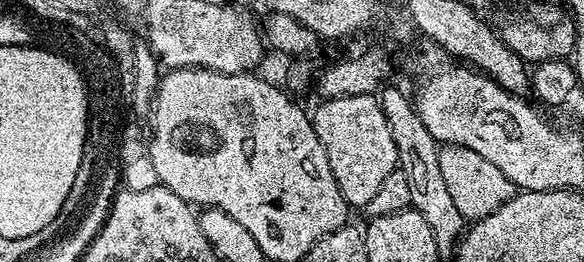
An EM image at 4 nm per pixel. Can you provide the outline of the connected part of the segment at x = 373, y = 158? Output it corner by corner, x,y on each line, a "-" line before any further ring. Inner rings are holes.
370,93
329,97
319,103
321,105
317,107
316,113
311,114
312,126
322,147
326,147
326,159
330,163
334,183
338,183
338,191
342,191
349,207
356,207
356,205
364,207
381,190
386,177
398,168
398,151
394,147
394,135
390,135
390,123
386,123
386,115
382,111
379,100

